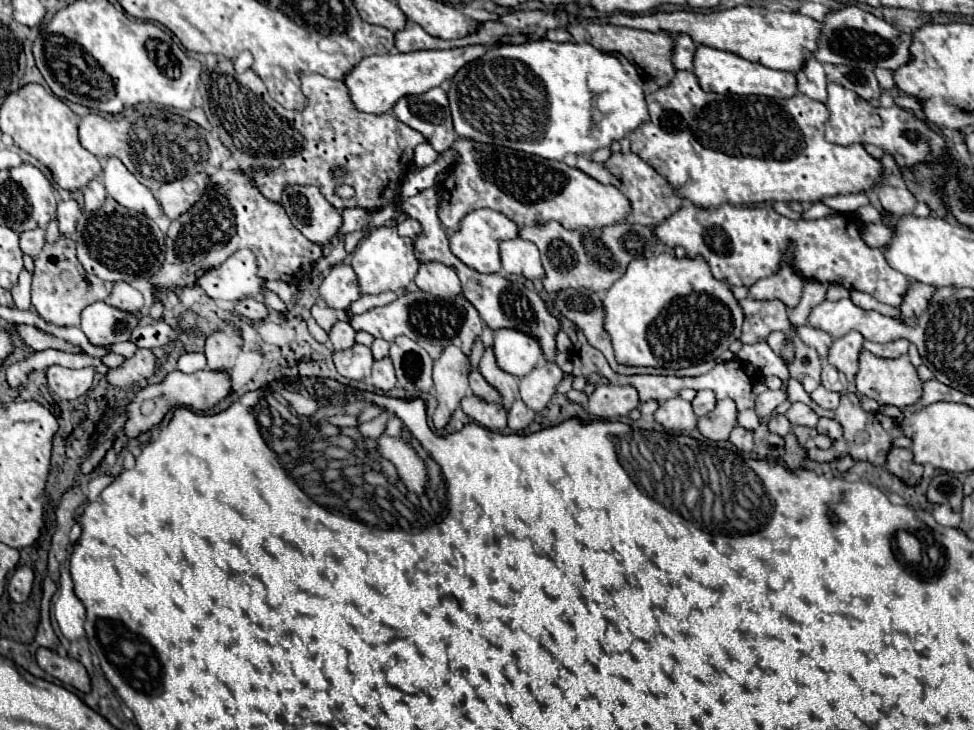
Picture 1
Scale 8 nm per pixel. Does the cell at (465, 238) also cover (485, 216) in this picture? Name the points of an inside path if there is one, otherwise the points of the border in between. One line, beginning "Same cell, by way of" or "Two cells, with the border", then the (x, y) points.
Same cell, by way of (476, 216)

